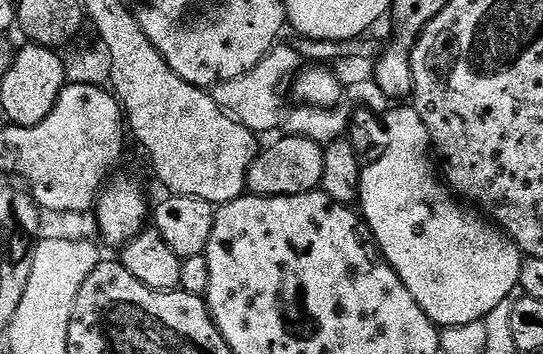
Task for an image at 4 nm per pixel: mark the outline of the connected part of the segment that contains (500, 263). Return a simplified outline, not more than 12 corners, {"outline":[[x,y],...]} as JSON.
{"outline":[[412,106],[360,215],[434,324],[484,321],[523,253],[458,202]]}

